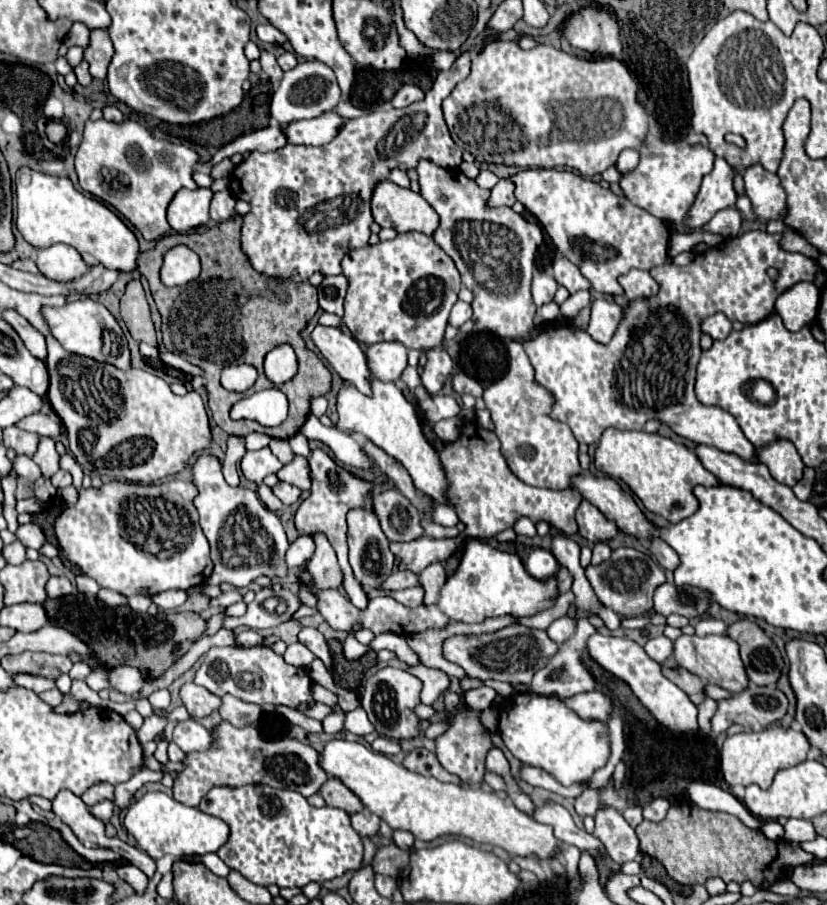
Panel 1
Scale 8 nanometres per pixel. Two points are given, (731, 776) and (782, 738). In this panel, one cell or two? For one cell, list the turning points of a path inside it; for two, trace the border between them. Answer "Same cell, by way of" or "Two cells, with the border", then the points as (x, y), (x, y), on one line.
Same cell, by way of (759, 752)

